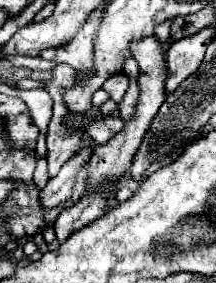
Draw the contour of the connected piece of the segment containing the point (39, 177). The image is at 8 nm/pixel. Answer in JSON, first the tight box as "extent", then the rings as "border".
{"extent":[33,156,49,191],"border":[[[37,156],[37,163],[33,180],[39,191],[42,191],[45,188],[45,185],[49,181],[46,157]]]}

